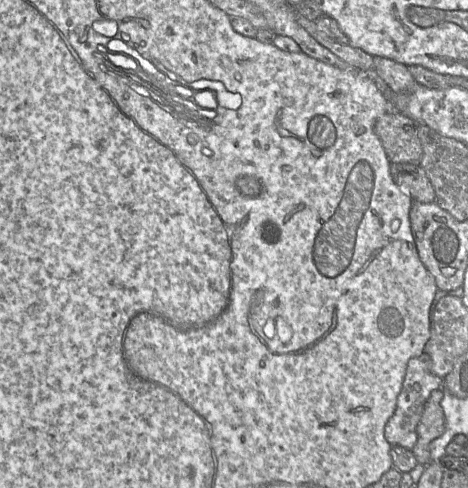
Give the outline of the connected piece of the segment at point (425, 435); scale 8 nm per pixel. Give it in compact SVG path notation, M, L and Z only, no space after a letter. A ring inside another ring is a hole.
M440 389L431 392L416 429L418 438L412 452L418 463L424 466L428 466L432 462L430 443L445 431L445 416L441 407L443 395L443 390Z

